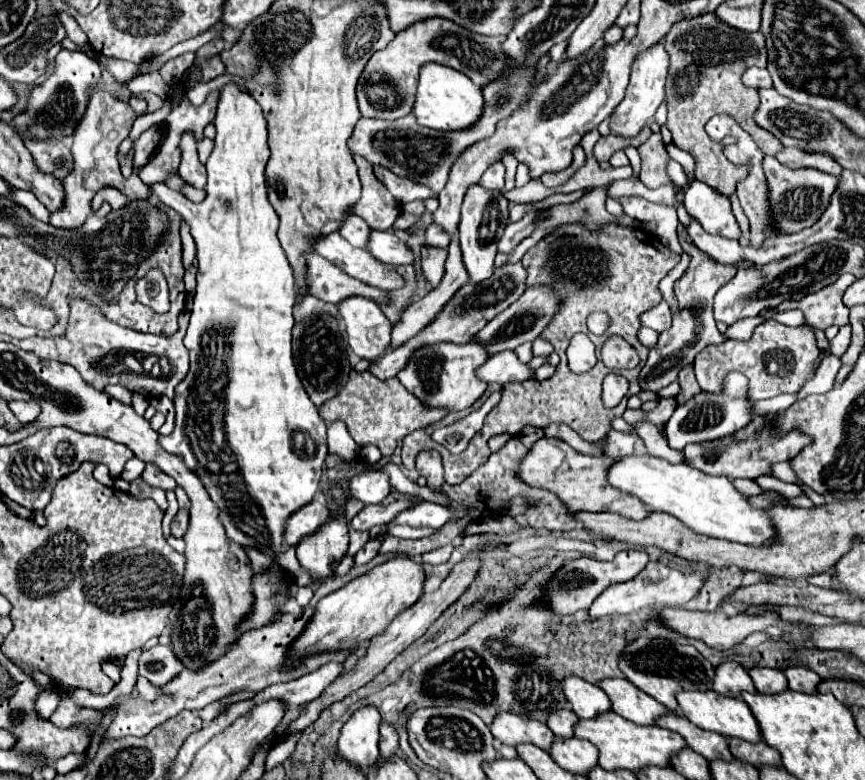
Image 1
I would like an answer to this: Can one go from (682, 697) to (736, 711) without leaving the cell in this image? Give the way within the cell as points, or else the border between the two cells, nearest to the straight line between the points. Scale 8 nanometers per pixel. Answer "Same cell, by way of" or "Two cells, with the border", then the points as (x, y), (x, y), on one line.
Same cell, by way of (699, 710)

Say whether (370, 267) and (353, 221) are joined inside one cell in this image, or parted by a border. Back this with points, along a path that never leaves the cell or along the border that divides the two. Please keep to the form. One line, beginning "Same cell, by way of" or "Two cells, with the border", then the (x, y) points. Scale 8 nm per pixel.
Two cells, with the border (339, 232), (353, 247), (368, 250)

